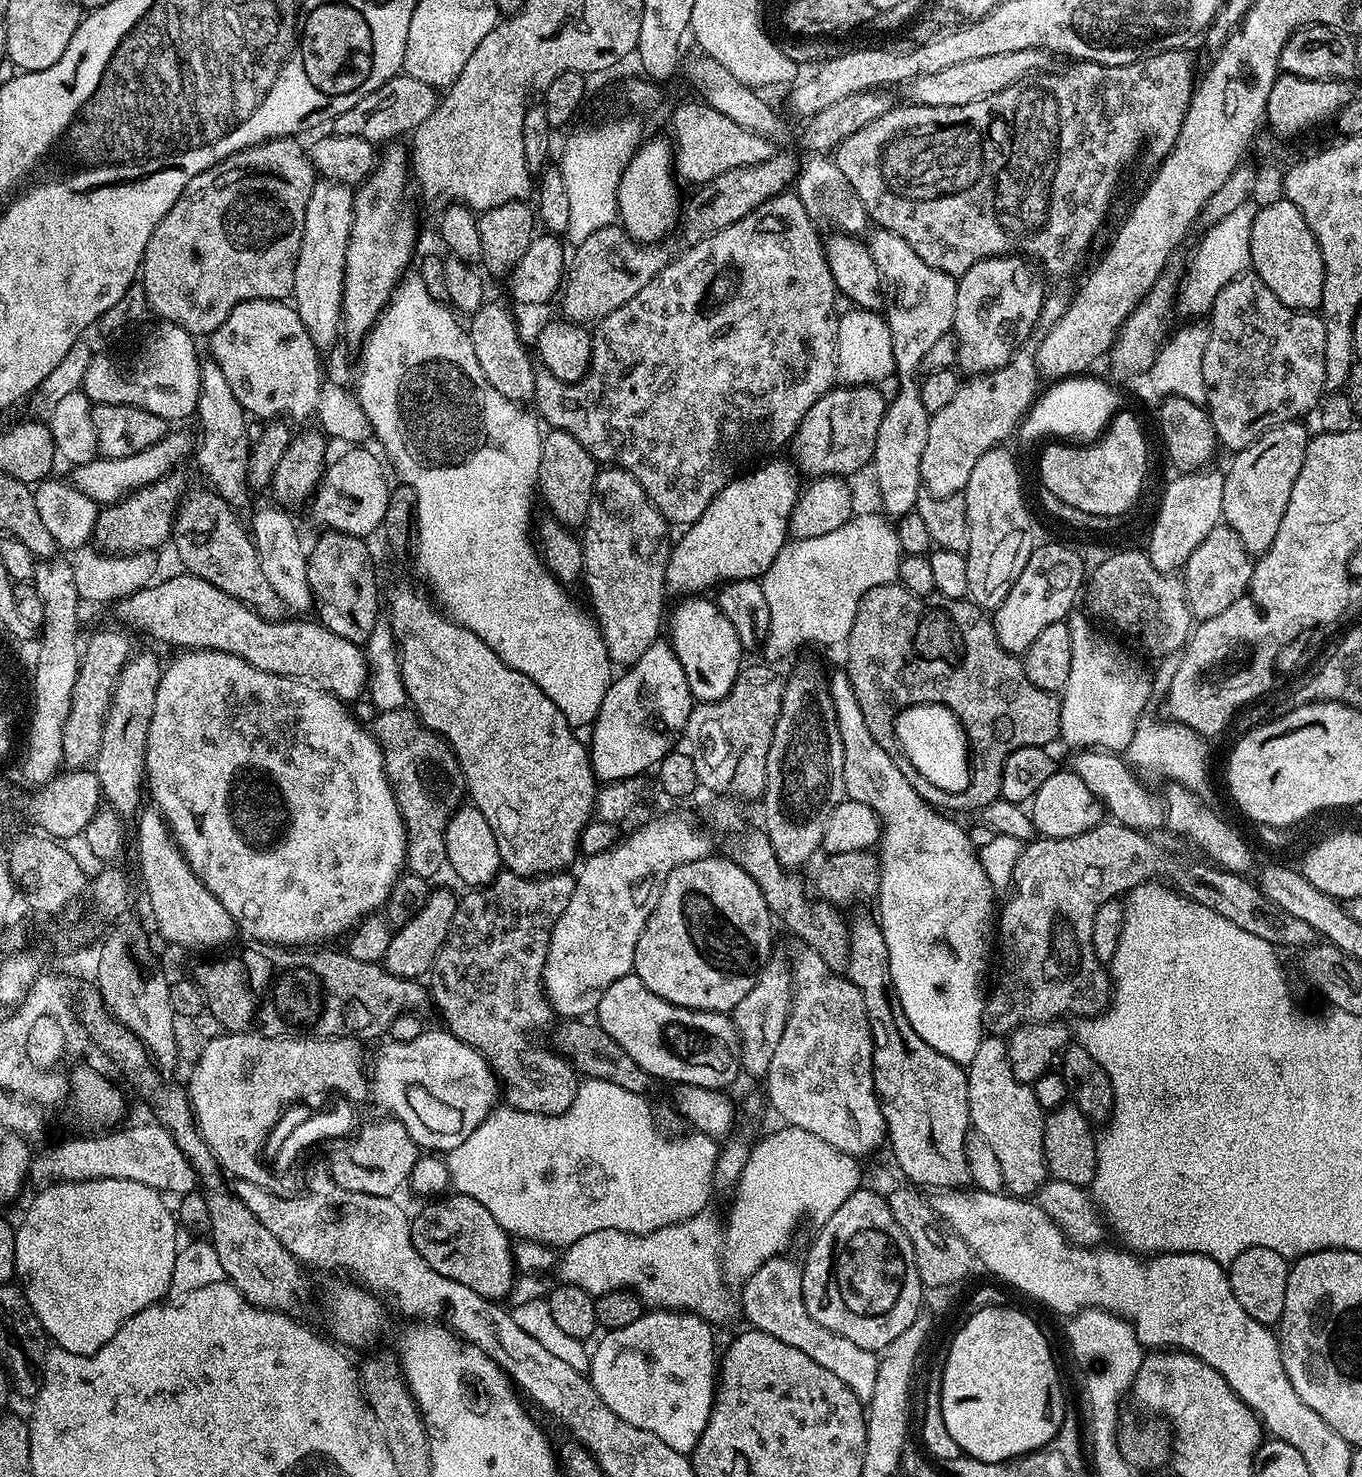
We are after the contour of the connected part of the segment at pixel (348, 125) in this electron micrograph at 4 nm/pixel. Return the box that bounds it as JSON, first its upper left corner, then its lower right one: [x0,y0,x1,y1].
[335,74,438,146]

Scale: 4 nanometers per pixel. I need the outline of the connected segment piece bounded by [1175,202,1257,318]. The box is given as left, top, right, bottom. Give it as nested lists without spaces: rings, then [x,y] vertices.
[[[1249,202],[1238,206],[1231,214],[1226,214],[1216,224],[1207,225],[1200,245],[1192,252],[1192,261],[1186,264],[1183,280],[1180,281],[1180,290],[1176,293],[1175,311],[1181,312],[1184,318],[1204,318],[1209,315],[1214,306],[1214,298],[1222,294],[1224,287],[1237,280],[1239,276],[1249,271],[1252,259],[1250,258],[1250,230],[1254,230],[1254,218],[1257,205]]]

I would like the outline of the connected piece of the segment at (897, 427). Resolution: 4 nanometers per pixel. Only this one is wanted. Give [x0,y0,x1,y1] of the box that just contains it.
[870,379,930,518]

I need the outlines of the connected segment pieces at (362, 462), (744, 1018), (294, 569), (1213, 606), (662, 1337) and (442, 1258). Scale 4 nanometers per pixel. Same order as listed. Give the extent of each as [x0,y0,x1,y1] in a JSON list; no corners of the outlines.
[[314,446,390,538],[730,954,792,1077],[250,506,313,614],[1182,522,1253,621],[590,1310,718,1454],[411,1194,518,1301]]

